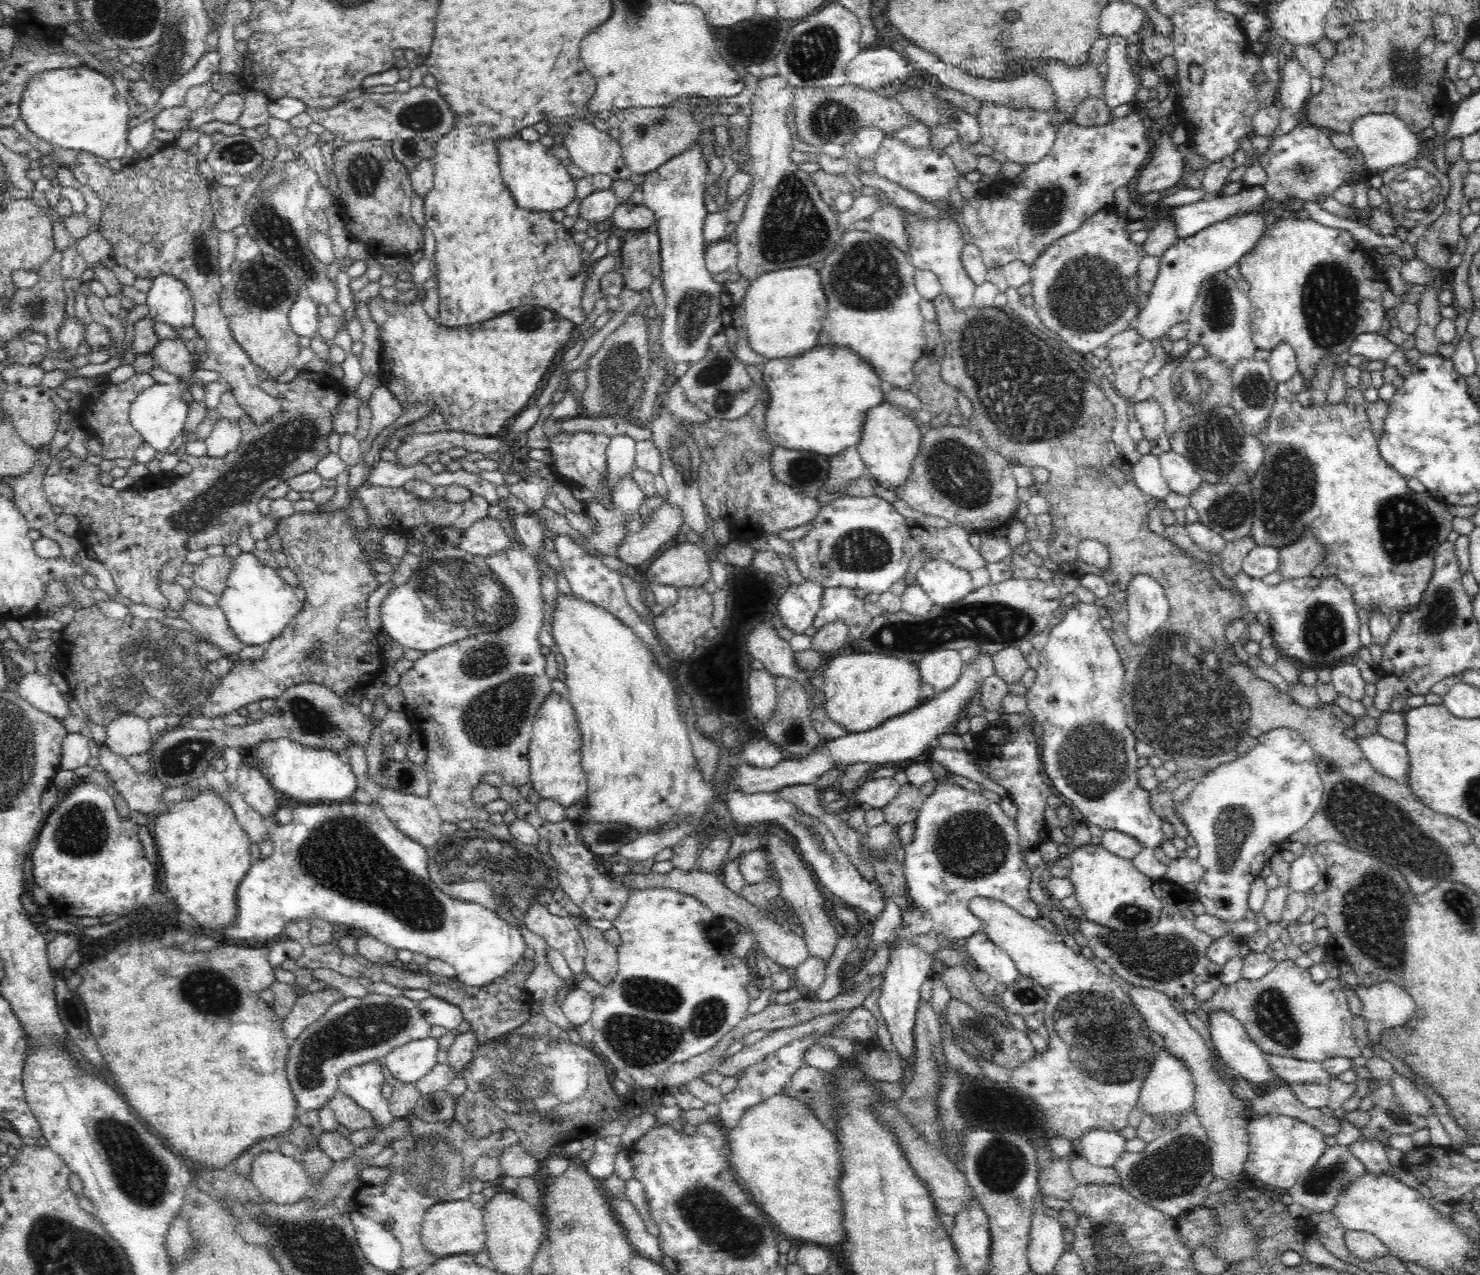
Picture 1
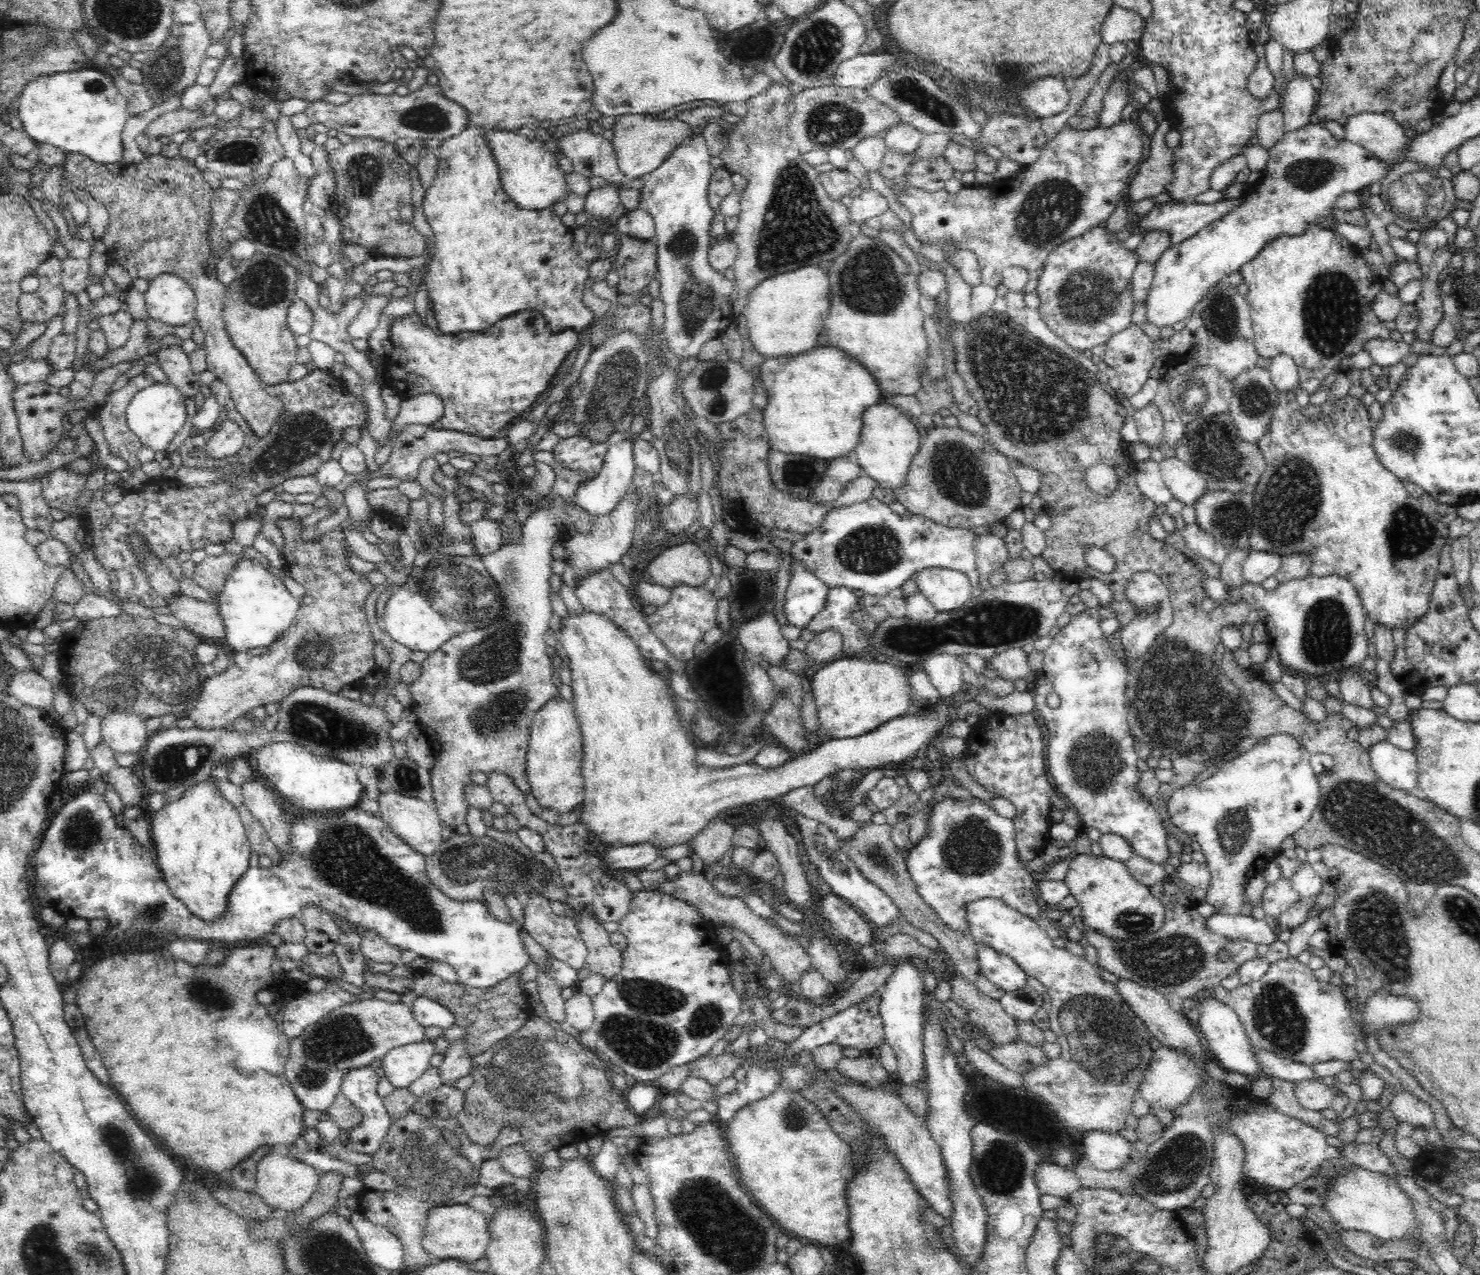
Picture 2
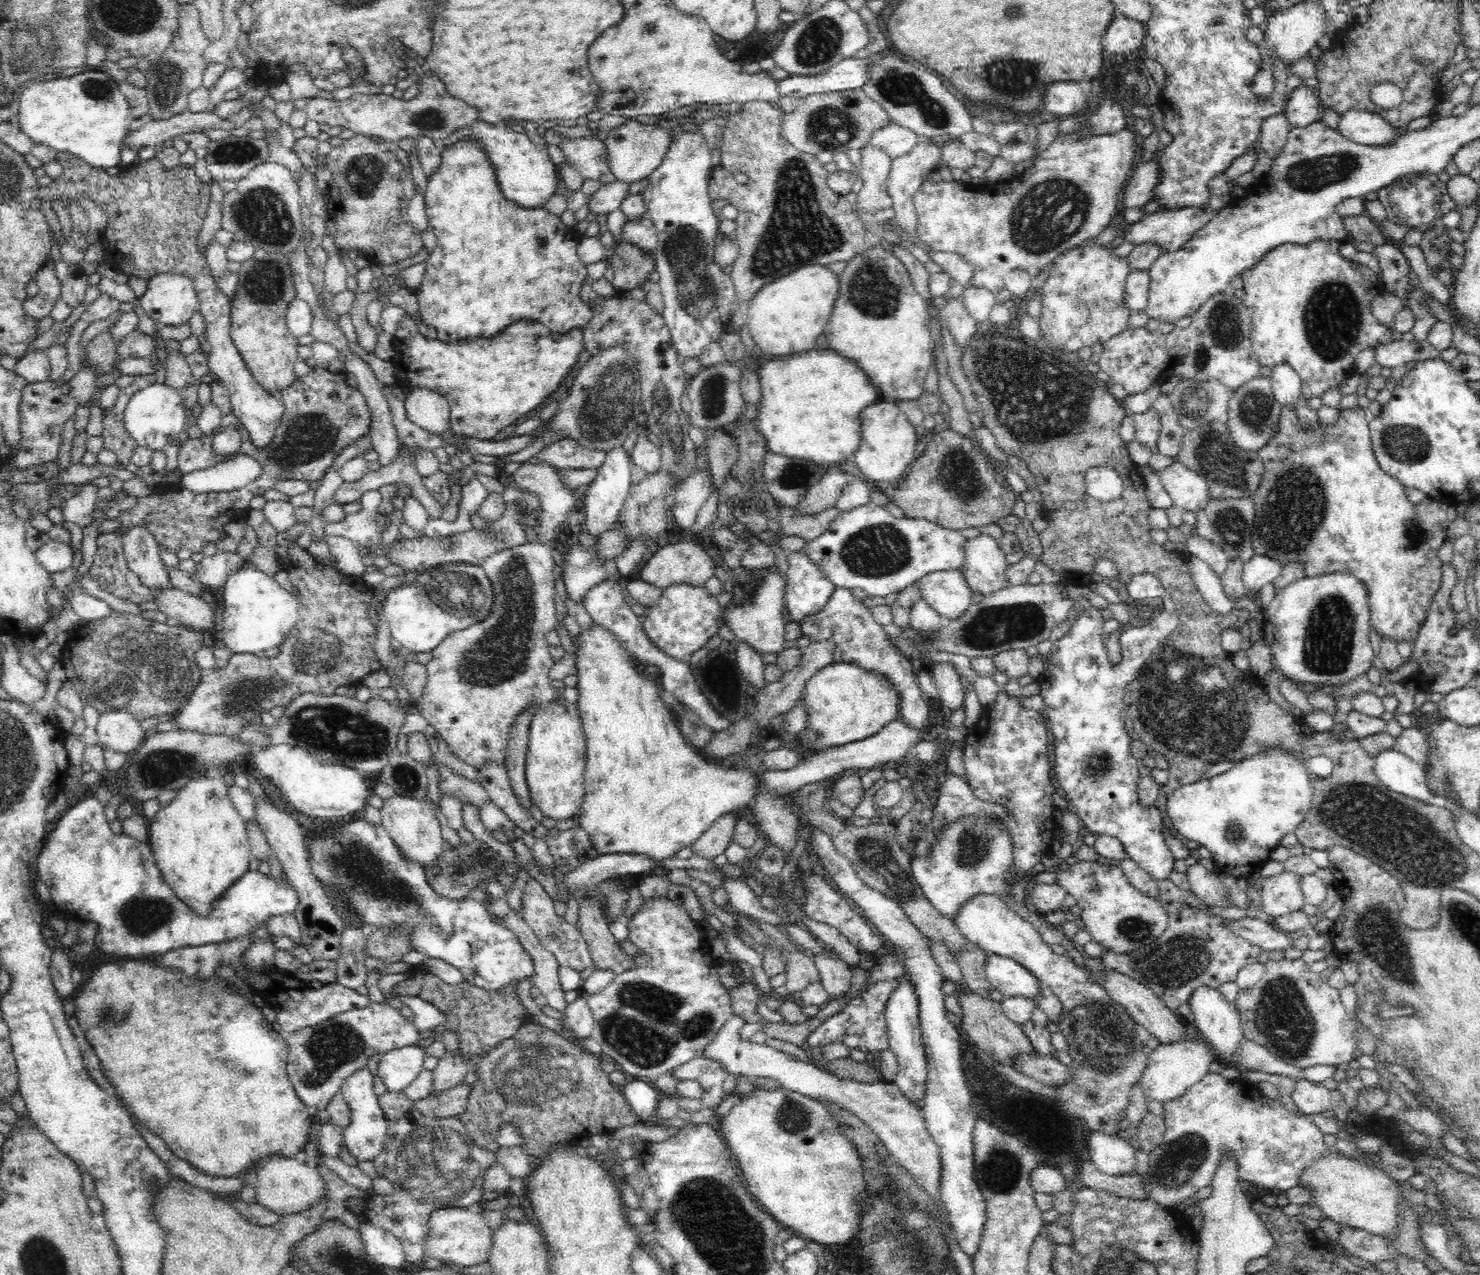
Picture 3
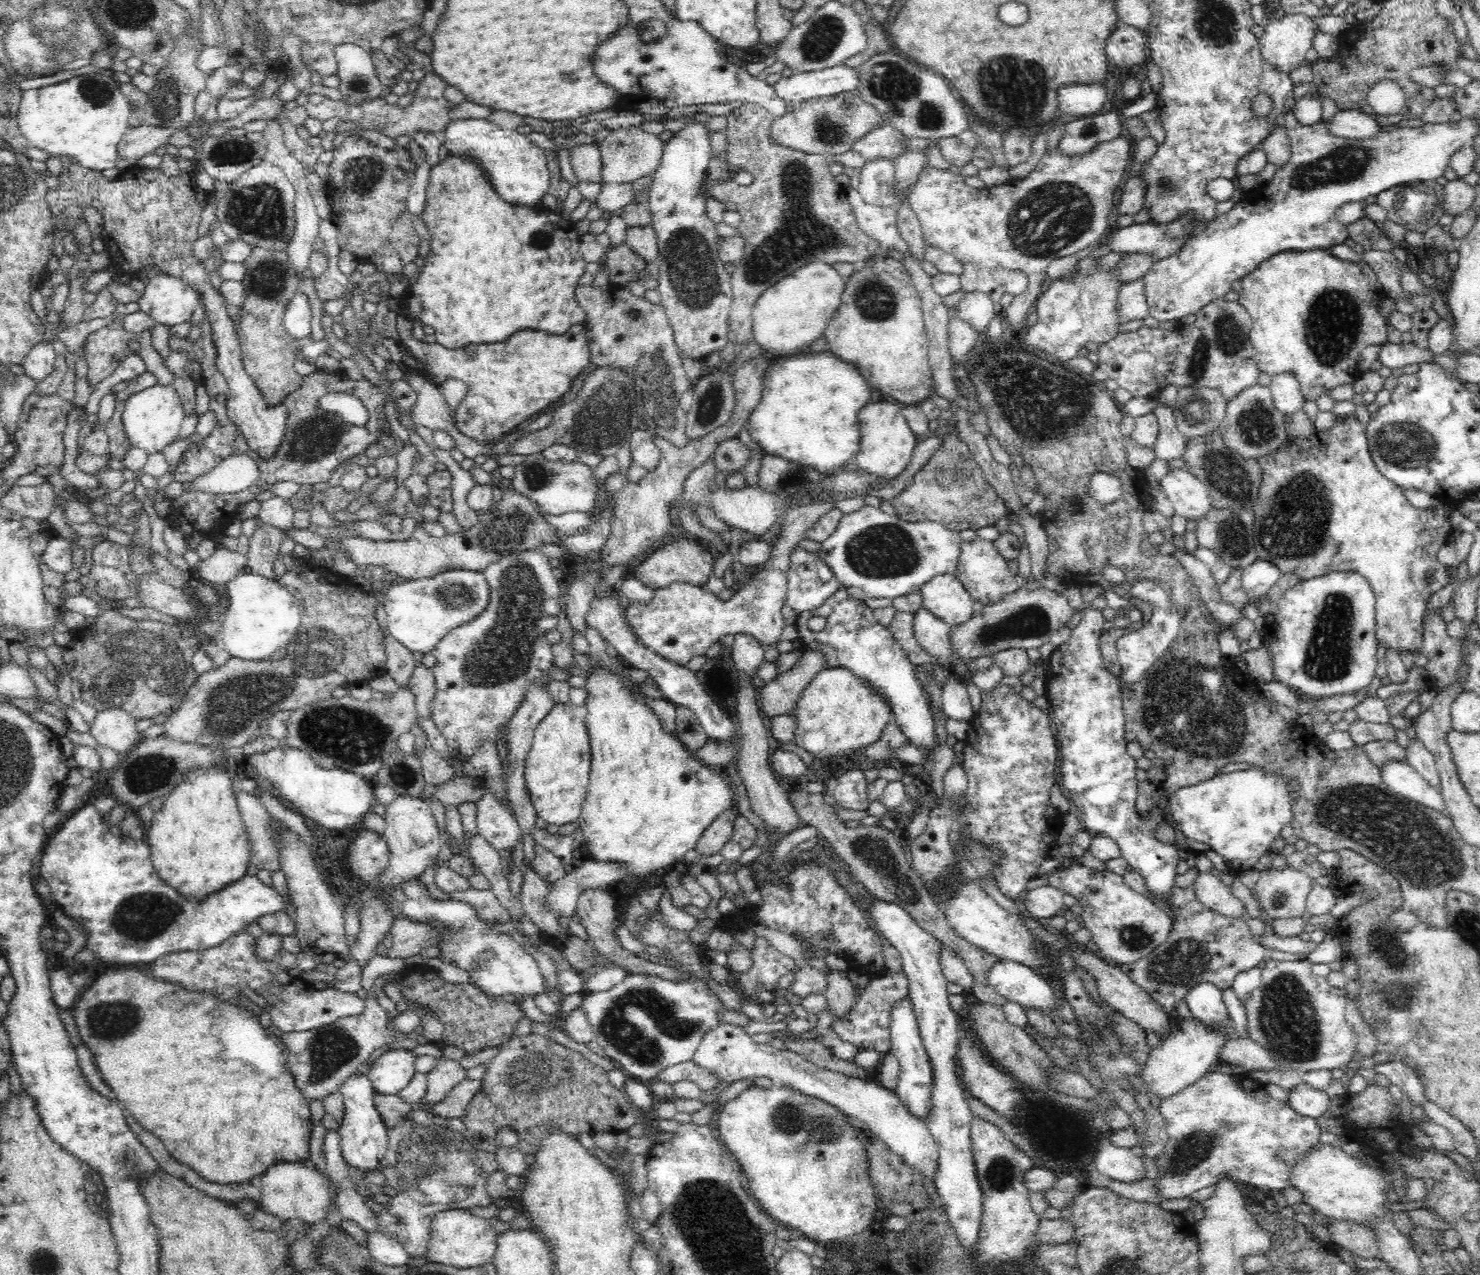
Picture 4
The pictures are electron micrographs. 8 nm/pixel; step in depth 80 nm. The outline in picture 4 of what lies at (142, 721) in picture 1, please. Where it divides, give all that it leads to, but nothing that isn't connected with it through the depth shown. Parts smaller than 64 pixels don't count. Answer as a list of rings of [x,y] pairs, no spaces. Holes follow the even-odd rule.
[[[118,708],[98,711],[89,733],[102,746],[108,746],[120,756],[130,752],[142,739],[137,718]]]

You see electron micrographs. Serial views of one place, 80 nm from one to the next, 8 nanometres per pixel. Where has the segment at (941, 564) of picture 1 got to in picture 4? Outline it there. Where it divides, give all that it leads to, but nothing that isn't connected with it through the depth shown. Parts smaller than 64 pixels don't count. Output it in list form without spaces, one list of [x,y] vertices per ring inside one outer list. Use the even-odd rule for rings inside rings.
[[[955,573],[934,576],[933,579],[927,580],[926,584],[922,584],[918,592],[923,599],[923,607],[930,610],[932,614],[950,627],[964,624],[973,615],[973,604],[975,601]]]

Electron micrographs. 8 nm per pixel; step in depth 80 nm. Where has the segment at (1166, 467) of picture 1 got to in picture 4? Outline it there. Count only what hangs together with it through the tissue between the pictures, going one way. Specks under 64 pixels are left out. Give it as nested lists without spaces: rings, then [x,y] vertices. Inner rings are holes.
[[[1169,470],[1158,486],[1168,496],[1176,514],[1198,521],[1209,511],[1211,499],[1206,484],[1189,470]]]

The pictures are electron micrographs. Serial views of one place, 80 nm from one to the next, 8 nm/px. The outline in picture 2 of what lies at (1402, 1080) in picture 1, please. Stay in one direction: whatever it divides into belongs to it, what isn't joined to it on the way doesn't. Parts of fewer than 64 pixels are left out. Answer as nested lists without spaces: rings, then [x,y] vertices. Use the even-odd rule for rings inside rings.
[[[1405,1089],[1394,1091],[1390,1109],[1399,1122],[1408,1122],[1414,1128],[1429,1130],[1430,1127],[1436,1126],[1435,1114],[1430,1105]]]

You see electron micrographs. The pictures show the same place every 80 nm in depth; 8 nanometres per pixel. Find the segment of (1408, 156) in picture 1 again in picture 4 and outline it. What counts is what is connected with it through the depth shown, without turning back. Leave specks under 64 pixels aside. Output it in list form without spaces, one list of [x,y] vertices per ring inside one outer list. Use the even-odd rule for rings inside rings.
[[[1340,110],[1327,124],[1330,133],[1339,137],[1364,140],[1374,136],[1378,130],[1387,129],[1382,126],[1376,115],[1368,115],[1358,110]]]

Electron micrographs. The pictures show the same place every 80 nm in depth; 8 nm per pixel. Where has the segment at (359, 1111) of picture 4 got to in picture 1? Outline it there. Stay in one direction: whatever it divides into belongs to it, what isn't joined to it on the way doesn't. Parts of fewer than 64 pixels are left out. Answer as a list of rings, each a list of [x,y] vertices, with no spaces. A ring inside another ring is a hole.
[[[376,1059],[362,1066],[354,1066],[339,1078],[339,1089],[370,1112],[376,1121],[372,1128],[351,1131],[348,1139],[356,1147],[373,1141],[380,1131],[384,1131],[396,1119],[390,1111],[388,1101],[382,1096],[382,1086],[387,1082],[380,1061],[381,1059]]]

